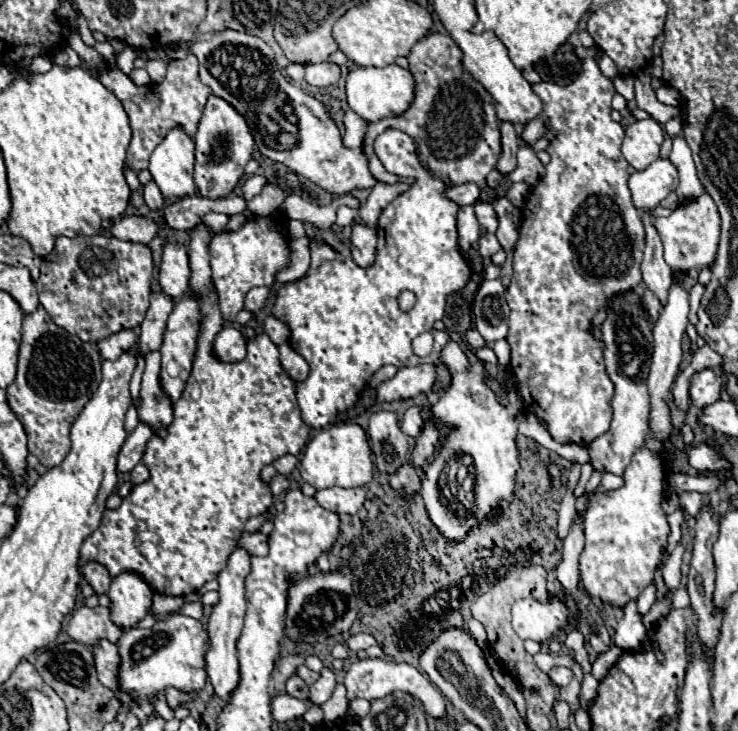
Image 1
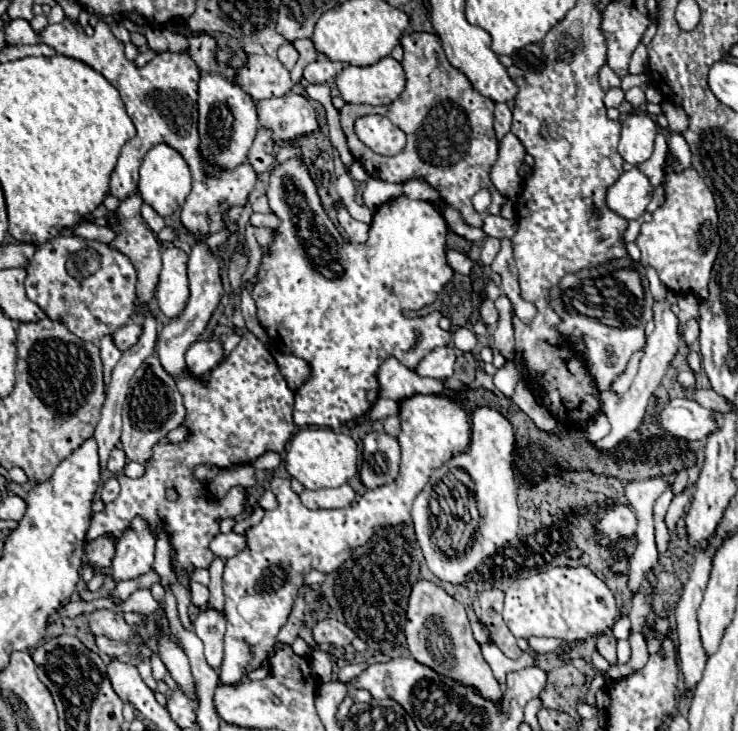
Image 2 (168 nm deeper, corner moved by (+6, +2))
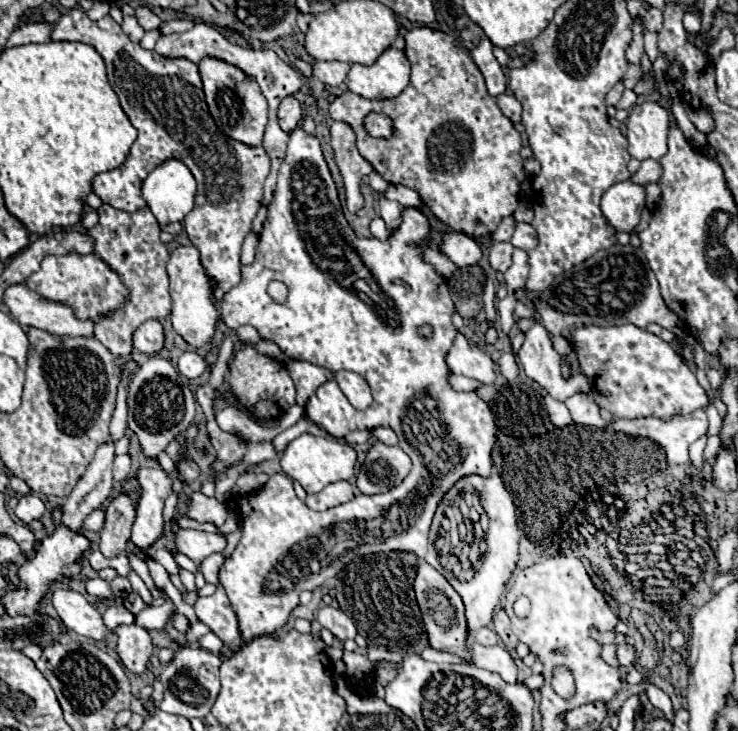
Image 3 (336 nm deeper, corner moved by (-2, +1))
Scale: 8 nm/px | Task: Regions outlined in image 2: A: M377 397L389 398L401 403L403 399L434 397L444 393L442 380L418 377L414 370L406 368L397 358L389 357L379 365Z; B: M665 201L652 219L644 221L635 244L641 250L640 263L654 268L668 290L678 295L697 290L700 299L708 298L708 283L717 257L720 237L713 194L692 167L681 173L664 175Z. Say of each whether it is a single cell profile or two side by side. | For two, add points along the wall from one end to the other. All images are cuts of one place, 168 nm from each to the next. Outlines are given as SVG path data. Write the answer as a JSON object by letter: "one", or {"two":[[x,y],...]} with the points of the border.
{"A":"one","B":"one"}

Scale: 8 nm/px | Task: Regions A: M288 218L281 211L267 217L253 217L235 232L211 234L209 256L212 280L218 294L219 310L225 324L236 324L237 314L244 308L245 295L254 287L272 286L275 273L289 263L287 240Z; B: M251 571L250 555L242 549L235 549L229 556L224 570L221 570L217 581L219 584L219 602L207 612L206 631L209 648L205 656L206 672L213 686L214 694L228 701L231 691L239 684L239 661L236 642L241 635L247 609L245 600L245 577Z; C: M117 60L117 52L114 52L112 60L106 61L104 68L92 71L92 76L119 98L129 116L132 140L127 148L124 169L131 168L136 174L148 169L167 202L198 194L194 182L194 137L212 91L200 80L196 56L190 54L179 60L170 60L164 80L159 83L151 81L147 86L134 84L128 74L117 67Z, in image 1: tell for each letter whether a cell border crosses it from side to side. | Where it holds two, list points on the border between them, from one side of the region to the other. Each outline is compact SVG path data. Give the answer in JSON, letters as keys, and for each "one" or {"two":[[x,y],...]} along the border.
{"A":"one","B":"one","C":{"two":[[193,139],[180,127],[173,127],[152,150],[148,160],[148,168]]}}

